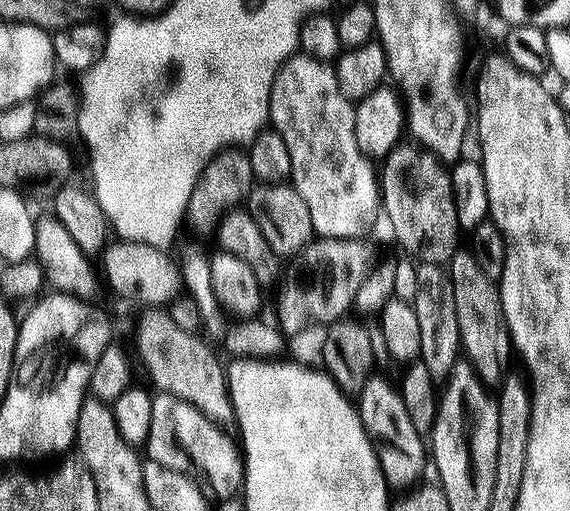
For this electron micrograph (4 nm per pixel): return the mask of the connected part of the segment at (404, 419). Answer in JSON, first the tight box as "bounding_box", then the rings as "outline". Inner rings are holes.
{"bounding_box":[356,375,427,490],"outline":[[[381,375],[370,376],[363,390],[359,393],[359,403],[356,405],[361,425],[377,455],[379,466],[383,470],[383,478],[390,489],[403,488],[409,490],[422,479],[427,466],[427,444],[423,434],[415,430],[407,406],[403,406],[400,391]],[[361,400],[361,404],[360,404]],[[417,480],[417,481],[416,481]]]}

